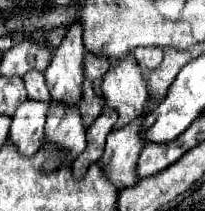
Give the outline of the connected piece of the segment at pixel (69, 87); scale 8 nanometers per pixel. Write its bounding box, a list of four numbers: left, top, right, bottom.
[44,24,84,102]

